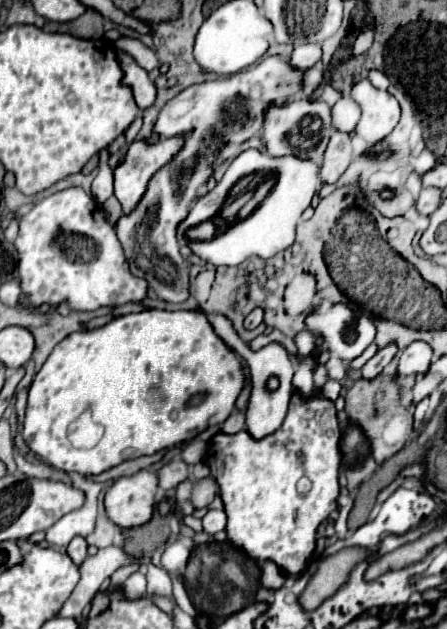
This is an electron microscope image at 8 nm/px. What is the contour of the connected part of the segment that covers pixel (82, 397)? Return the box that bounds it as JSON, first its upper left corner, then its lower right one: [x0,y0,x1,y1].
[23,308,249,474]

